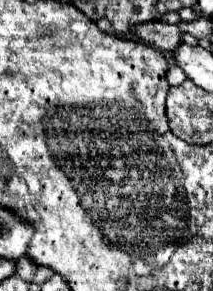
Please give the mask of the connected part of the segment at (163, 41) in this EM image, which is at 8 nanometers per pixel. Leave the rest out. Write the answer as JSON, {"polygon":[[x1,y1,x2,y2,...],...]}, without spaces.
{"polygon":[[144,22,142,26,130,28,130,34,136,34,142,42,156,46,158,50,174,50,178,42,182,42,182,32,178,26,162,24,162,22]]}

